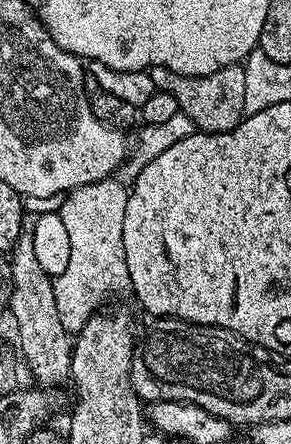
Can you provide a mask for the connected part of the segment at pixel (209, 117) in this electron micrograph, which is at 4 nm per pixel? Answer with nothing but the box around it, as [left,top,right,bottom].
[148,64,247,133]

